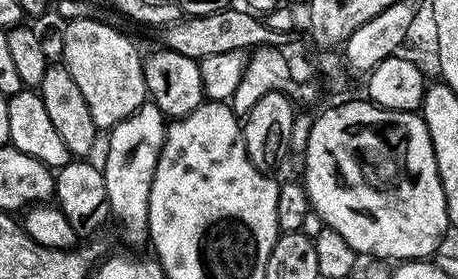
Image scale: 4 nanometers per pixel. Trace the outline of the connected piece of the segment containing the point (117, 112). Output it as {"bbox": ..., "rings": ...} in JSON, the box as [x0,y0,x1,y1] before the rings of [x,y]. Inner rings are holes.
{"bbox":[61,19,146,130],"rings":[[[99,19],[68,21],[64,25],[65,41],[61,44],[61,52],[65,55],[65,69],[83,93],[95,126],[98,130],[111,130],[146,103],[145,66],[136,46],[119,29]]]}

